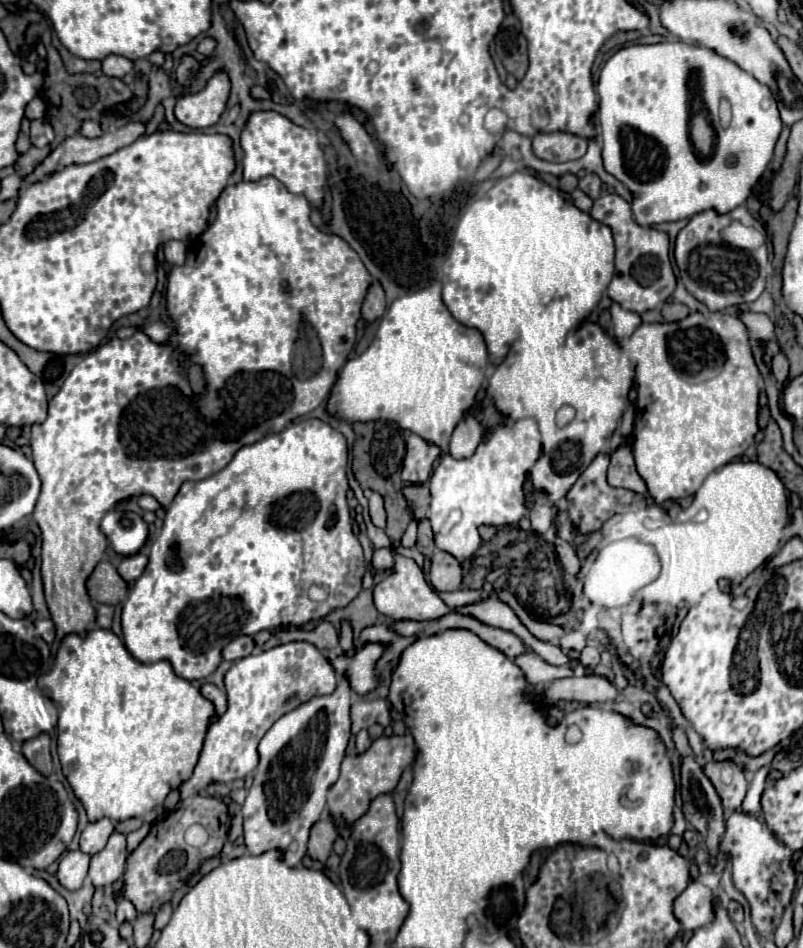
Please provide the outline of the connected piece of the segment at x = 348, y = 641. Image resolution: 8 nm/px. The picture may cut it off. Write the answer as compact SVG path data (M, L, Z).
M343 622L341 624L341 638L339 638L339 644L341 644L341 650L345 654L349 654L353 650L353 632L351 632L351 626L349 622Z

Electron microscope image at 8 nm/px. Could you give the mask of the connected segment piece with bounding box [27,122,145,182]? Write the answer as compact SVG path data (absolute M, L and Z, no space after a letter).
M129 122L127 126L119 128L119 132L105 132L99 138L83 138L79 134L67 138L53 150L37 168L35 172L27 178L29 182L37 182L45 178L51 172L59 172L65 166L71 164L85 164L99 160L103 156L113 154L115 150L135 142L141 134L145 134L145 124L143 122Z

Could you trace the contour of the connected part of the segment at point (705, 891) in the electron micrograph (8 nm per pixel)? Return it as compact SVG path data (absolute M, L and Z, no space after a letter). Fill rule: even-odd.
M693 880L673 902L673 914L683 930L697 930L713 918L713 890Z

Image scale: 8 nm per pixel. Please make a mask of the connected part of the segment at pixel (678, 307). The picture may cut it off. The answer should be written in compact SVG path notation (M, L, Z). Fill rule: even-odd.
M667 302L661 306L661 316L667 320L667 322L677 322L681 318L685 318L689 314L689 308L681 302Z

